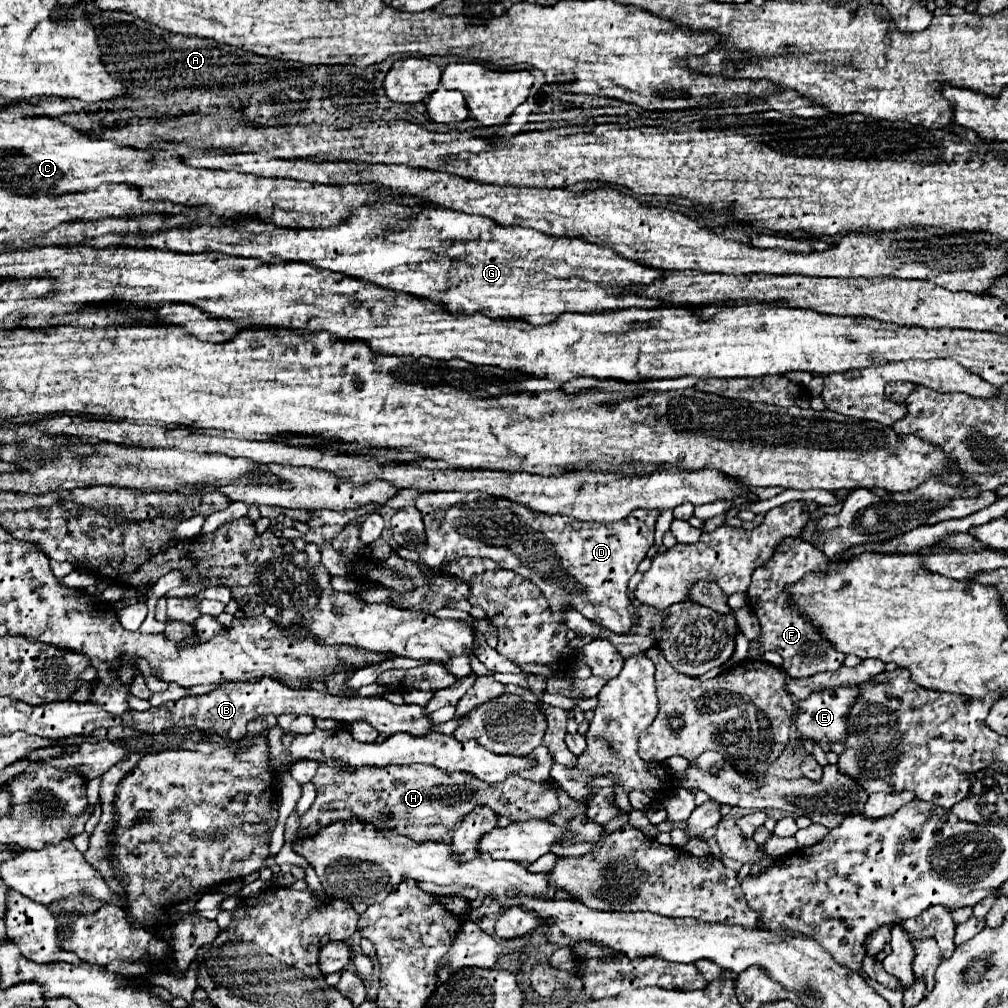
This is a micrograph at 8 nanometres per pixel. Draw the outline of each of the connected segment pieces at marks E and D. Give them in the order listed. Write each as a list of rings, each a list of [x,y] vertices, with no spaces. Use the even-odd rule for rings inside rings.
[[[837,687],[825,689],[821,693],[813,693],[805,701],[799,701],[797,713],[797,731],[801,739],[817,739],[823,741],[823,749],[829,751],[829,741],[843,741],[847,733],[847,715],[857,697],[857,687]]]
[[[469,493],[463,495],[467,503],[457,503],[445,509],[437,509],[431,505],[425,505],[425,501],[419,501],[419,511],[423,515],[425,523],[425,535],[427,535],[427,547],[421,553],[399,549],[401,557],[409,561],[421,561],[427,567],[441,569],[445,563],[457,561],[461,557],[489,557],[495,563],[499,563],[503,569],[511,569],[531,583],[535,583],[547,597],[553,617],[557,623],[565,623],[565,613],[569,609],[579,611],[583,617],[589,617],[591,621],[601,623],[605,629],[613,633],[627,633],[629,625],[633,625],[633,603],[627,595],[627,583],[631,575],[637,571],[639,563],[647,557],[649,547],[653,545],[653,531],[655,521],[659,517],[659,511],[643,511],[637,509],[637,513],[631,513],[629,517],[605,525],[589,525],[565,515],[545,515],[539,511],[533,511],[531,507],[509,501],[505,497],[479,497],[483,493]]]

